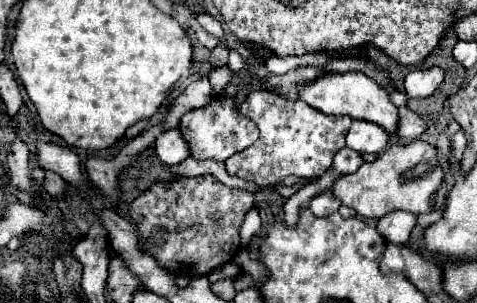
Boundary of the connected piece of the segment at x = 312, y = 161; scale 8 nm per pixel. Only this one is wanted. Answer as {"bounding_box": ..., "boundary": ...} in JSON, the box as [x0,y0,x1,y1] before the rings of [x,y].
{"bounding_box":[225,90,351,186],"boundary":[[[267,90],[251,92],[239,110],[257,124],[261,136],[247,150],[233,154],[225,166],[231,176],[247,178],[257,186],[273,186],[291,174],[303,178],[321,178],[333,164],[337,150],[345,146],[345,134],[351,126],[349,116],[333,118],[321,114],[303,100],[287,100]]]}

